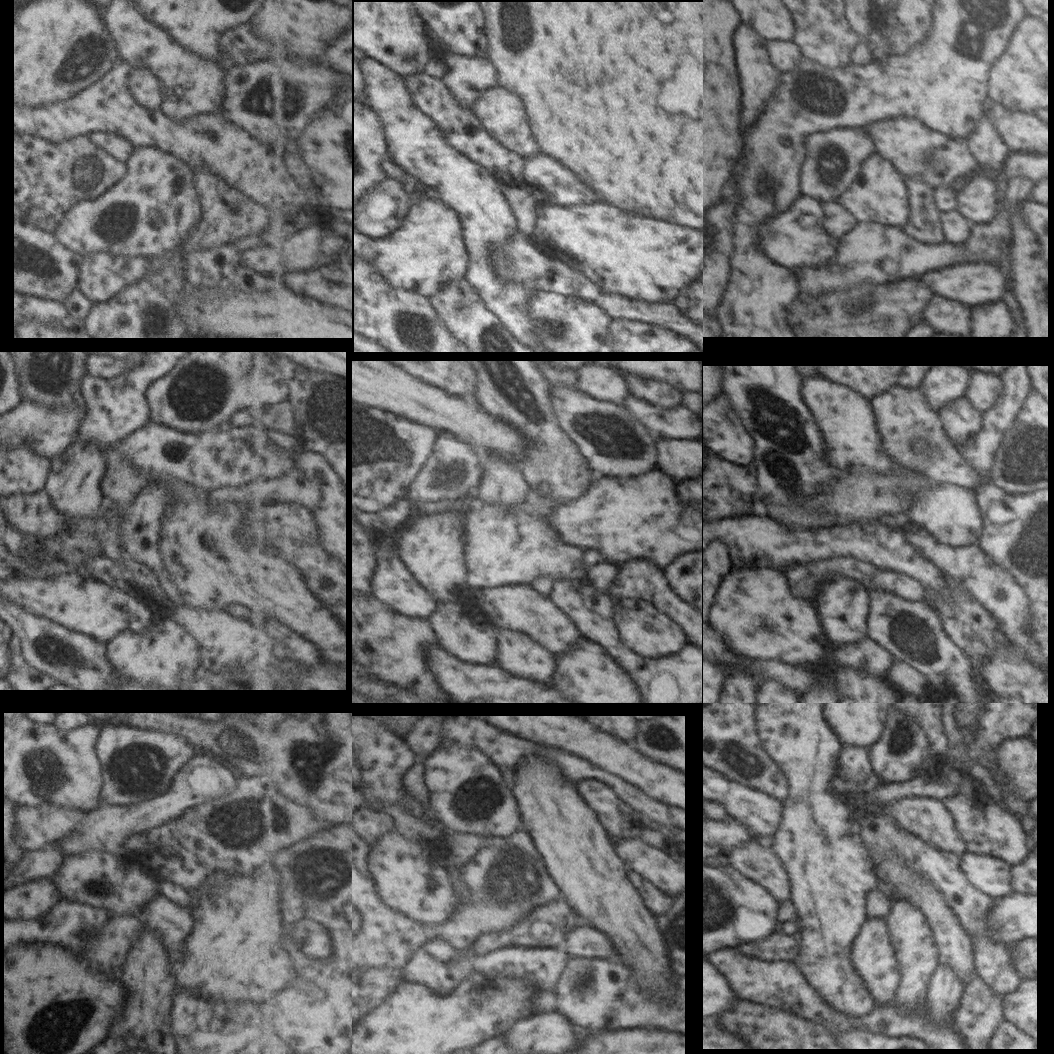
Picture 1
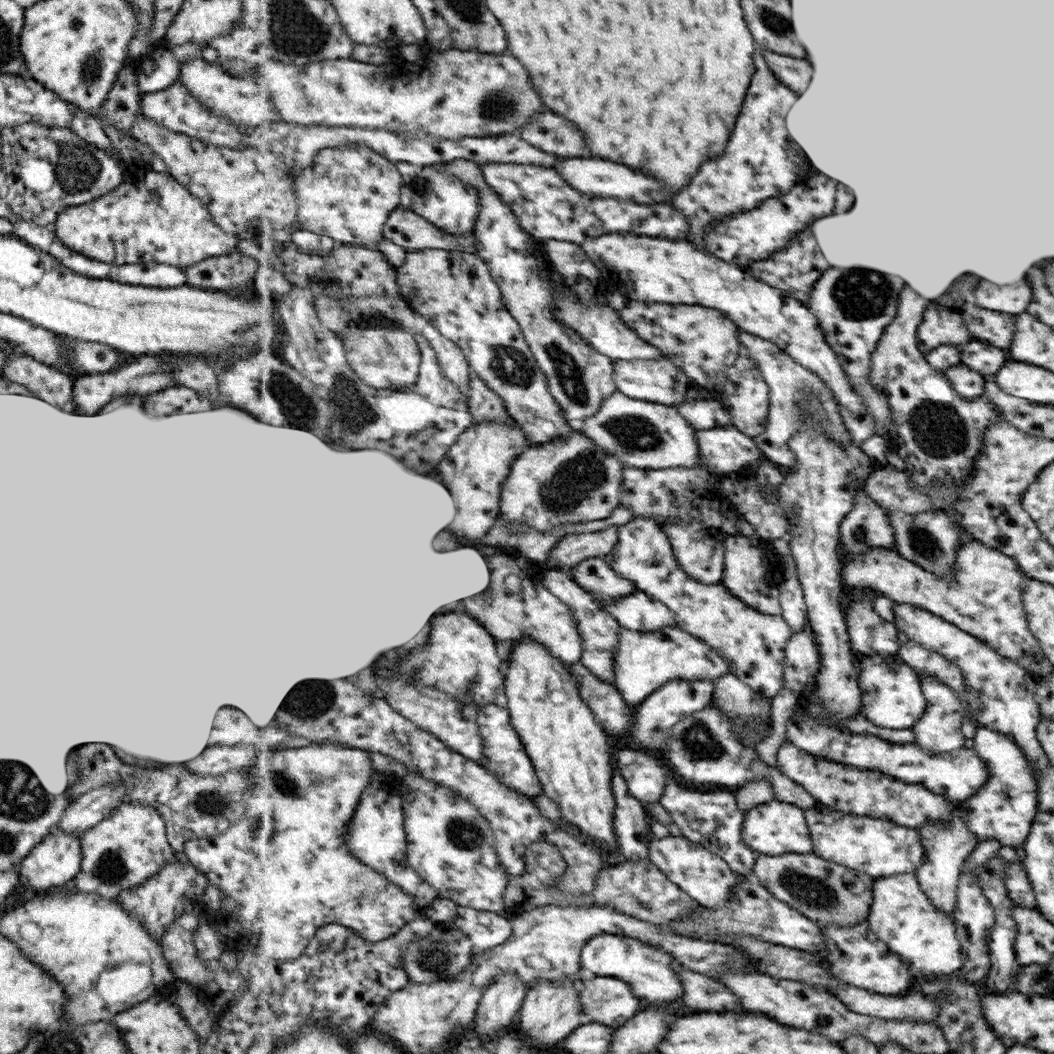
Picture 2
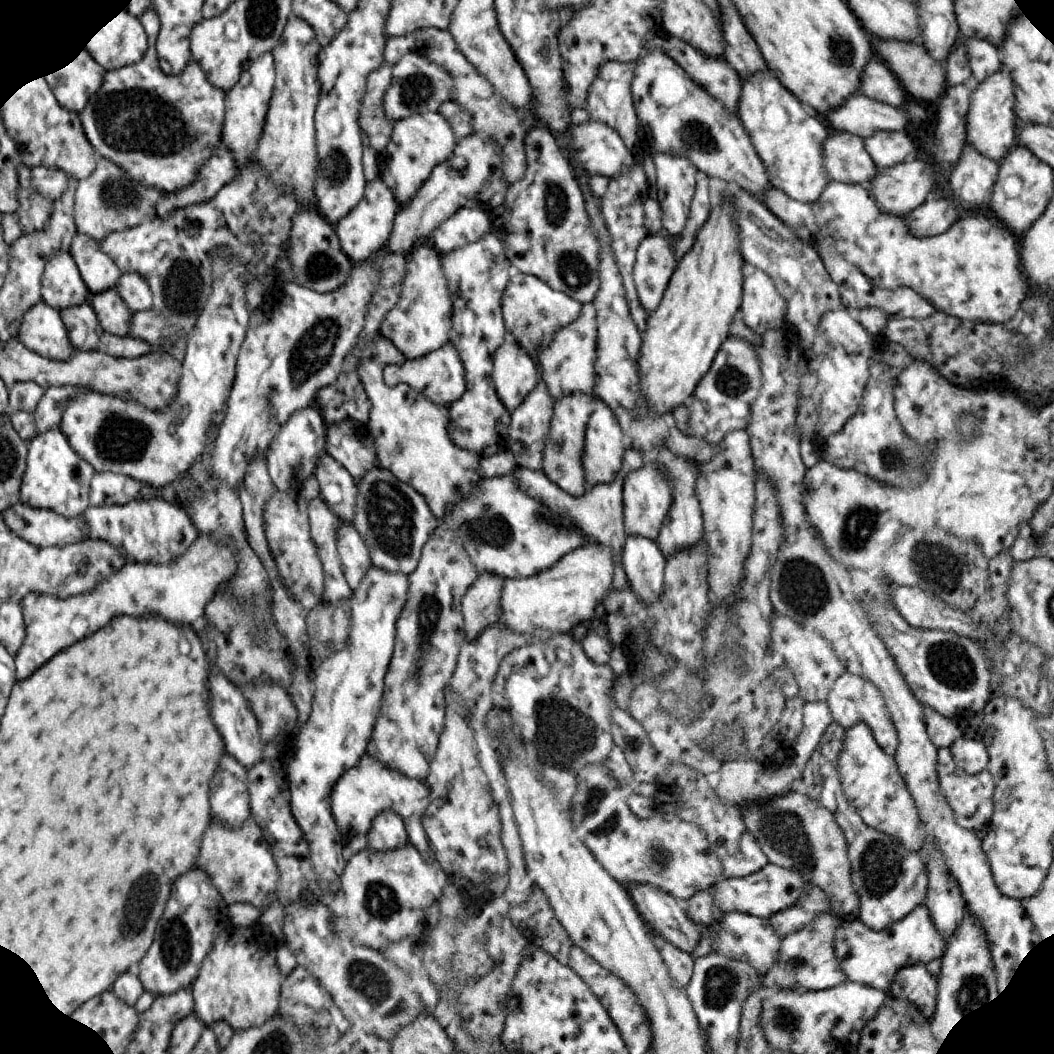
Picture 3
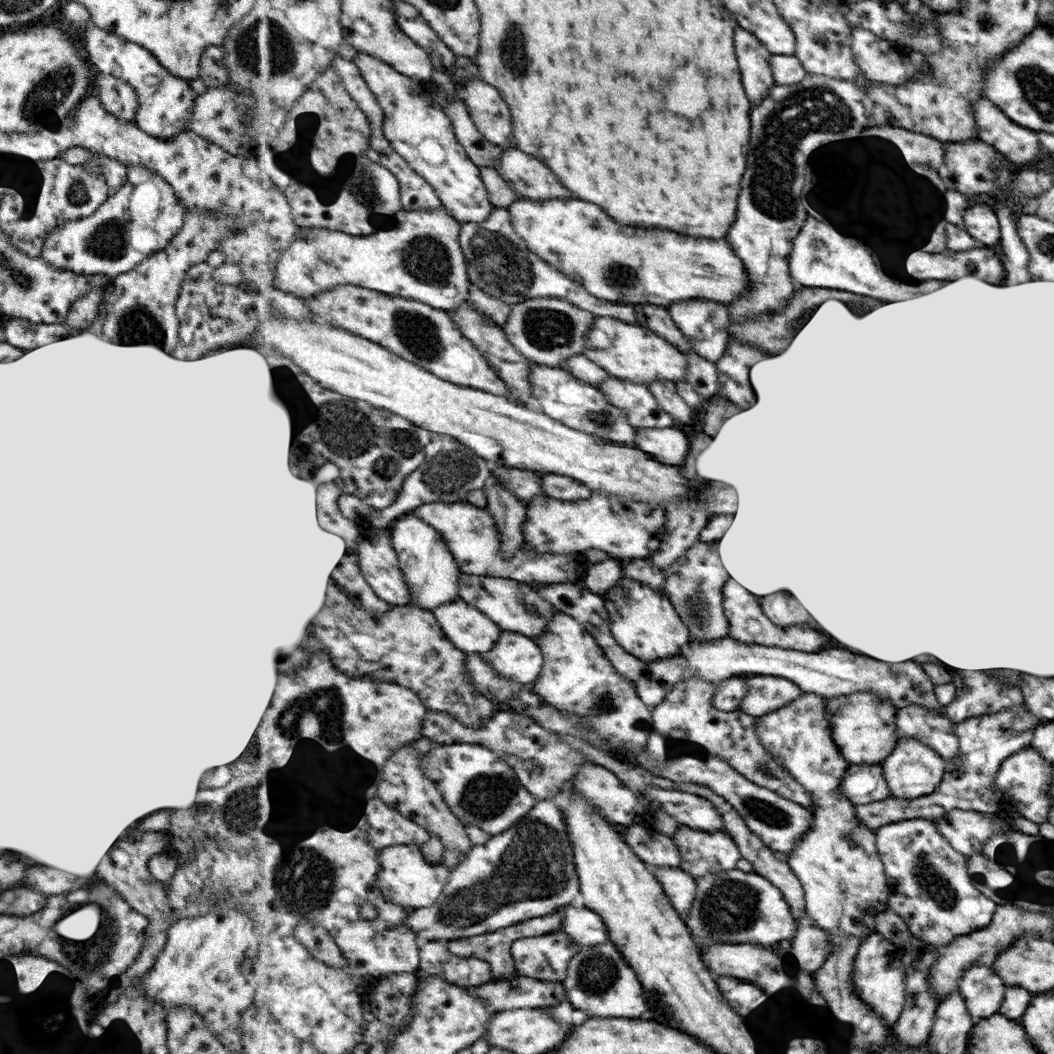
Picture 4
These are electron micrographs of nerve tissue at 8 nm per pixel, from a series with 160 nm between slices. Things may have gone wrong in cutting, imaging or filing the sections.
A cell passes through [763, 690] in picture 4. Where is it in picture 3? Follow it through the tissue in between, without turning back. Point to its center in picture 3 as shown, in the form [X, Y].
[467, 223]

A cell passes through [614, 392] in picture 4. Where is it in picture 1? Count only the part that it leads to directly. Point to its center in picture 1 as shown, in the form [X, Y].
[680, 423]

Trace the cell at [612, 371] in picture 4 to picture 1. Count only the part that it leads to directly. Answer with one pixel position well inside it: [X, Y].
[639, 343]

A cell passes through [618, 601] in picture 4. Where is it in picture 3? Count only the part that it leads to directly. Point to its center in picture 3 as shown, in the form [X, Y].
[514, 373]

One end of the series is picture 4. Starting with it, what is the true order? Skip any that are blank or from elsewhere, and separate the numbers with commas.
4, 1, 3, 2

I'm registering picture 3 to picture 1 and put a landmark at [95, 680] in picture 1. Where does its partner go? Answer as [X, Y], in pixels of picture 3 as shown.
[935, 734]

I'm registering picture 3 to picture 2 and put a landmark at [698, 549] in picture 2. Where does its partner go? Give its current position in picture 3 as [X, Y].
[430, 385]

